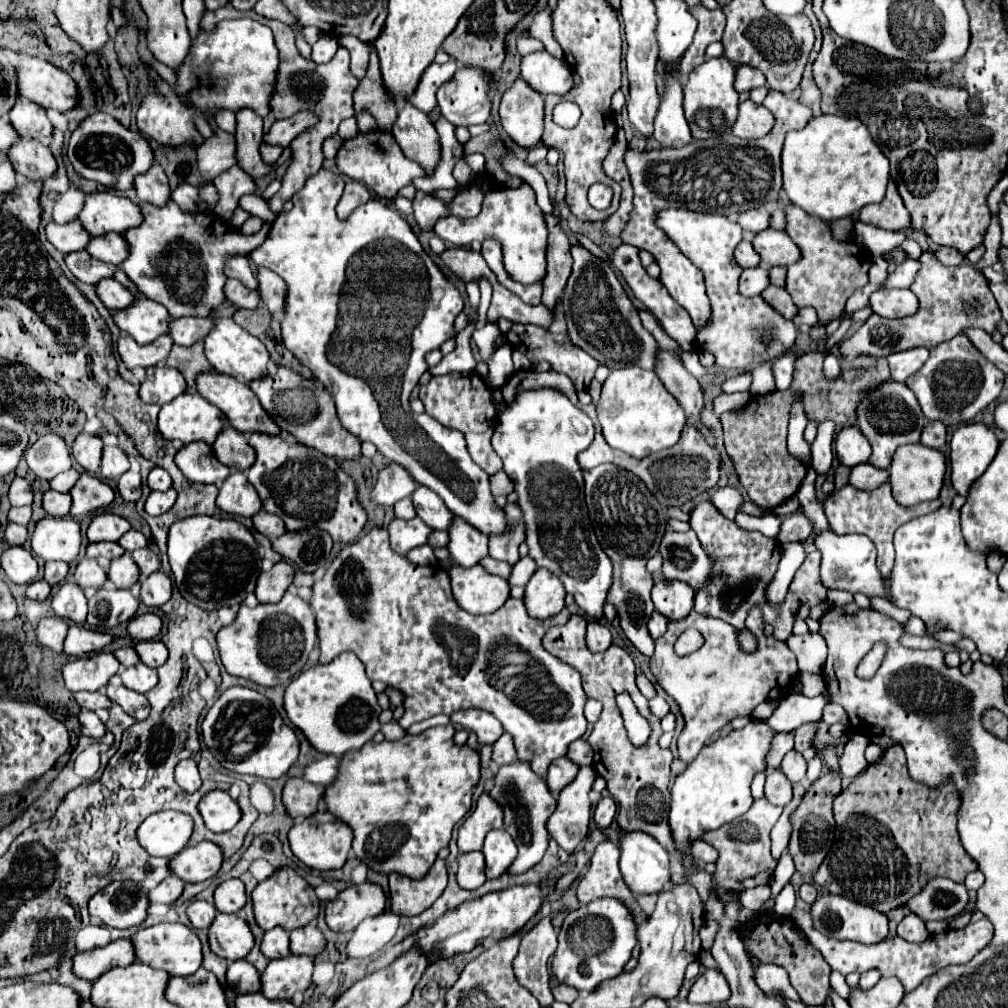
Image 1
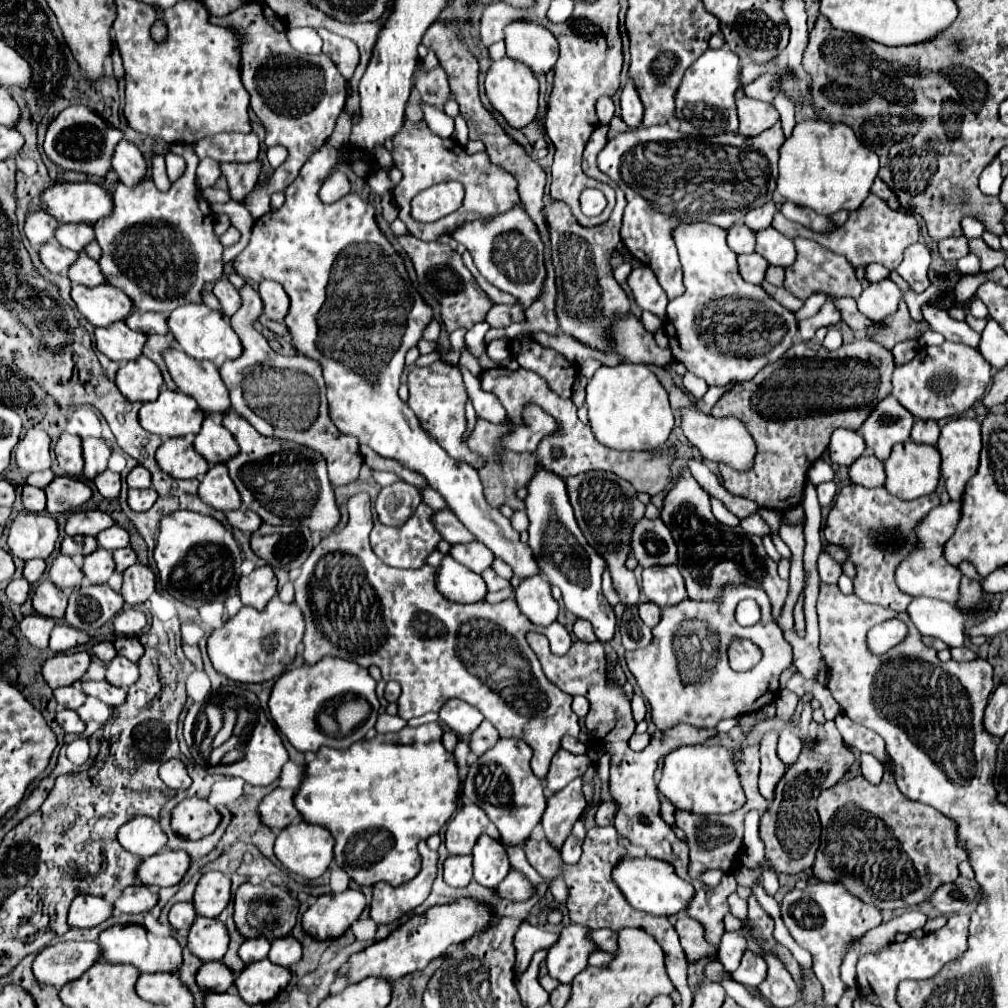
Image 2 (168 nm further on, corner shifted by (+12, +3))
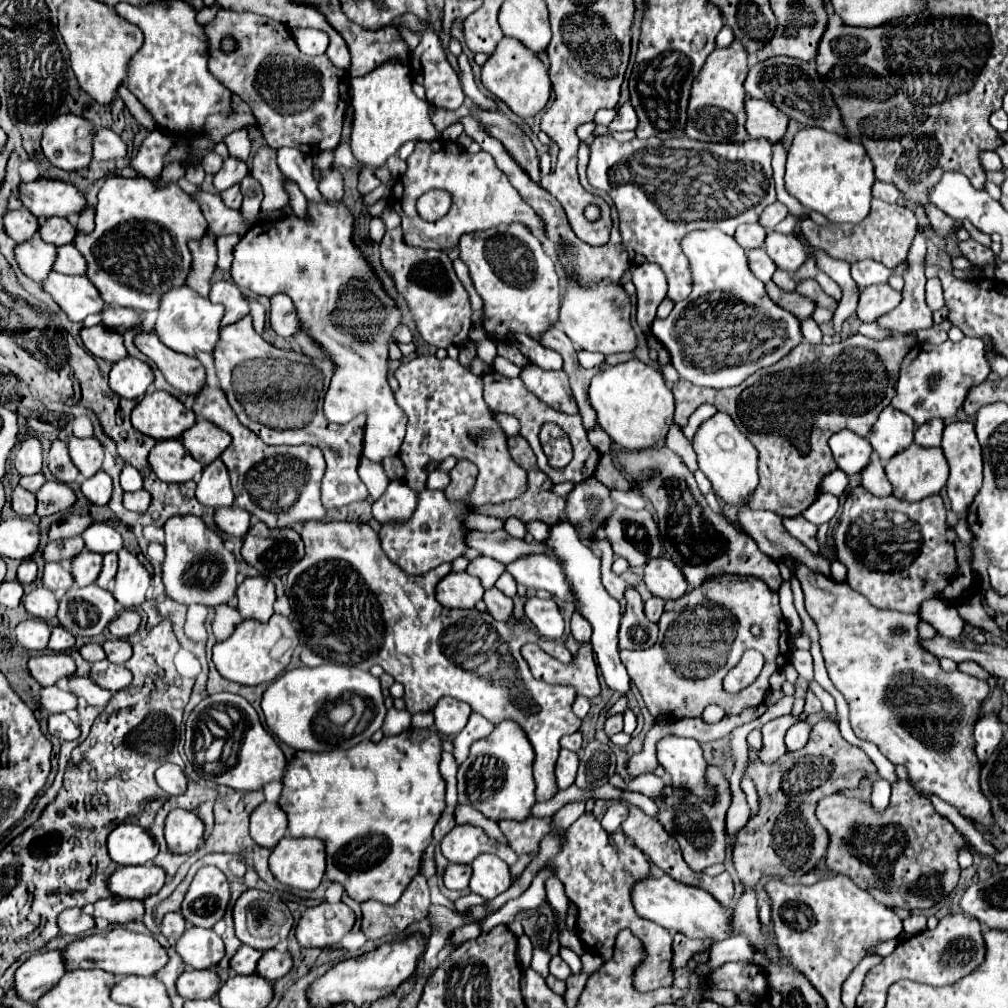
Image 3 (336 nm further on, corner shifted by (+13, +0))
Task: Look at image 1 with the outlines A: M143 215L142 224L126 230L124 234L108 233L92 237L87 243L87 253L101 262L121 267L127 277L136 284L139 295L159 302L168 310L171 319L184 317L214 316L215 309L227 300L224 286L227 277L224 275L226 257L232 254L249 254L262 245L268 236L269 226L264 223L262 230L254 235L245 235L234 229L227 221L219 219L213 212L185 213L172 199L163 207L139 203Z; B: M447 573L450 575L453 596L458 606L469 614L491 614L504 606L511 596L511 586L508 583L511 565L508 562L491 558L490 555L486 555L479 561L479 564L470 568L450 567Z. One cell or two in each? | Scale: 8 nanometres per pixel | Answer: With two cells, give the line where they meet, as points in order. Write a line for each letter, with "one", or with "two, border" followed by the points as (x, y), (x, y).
A: two, border (123, 235), (129, 253), (120, 264), (121, 266)
B: two, border (478, 564), (490, 573), (507, 579)

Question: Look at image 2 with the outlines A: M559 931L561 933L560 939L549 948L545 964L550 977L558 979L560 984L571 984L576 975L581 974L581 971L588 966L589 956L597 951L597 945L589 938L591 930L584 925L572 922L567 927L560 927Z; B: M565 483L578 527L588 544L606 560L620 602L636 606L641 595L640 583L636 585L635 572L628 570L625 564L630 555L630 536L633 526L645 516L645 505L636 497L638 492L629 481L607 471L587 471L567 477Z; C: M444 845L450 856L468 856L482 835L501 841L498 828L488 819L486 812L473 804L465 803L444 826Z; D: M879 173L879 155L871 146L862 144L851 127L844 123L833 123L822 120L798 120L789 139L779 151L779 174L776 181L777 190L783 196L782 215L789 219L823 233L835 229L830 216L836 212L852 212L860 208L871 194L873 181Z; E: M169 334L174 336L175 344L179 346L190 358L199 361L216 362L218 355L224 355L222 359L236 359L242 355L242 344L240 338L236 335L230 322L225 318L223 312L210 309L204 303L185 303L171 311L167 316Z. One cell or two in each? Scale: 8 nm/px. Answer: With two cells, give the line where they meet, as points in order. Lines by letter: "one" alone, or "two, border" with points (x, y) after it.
A: one
B: one
C: one
D: two, border (784, 200), (807, 206), (828, 218)
E: one

